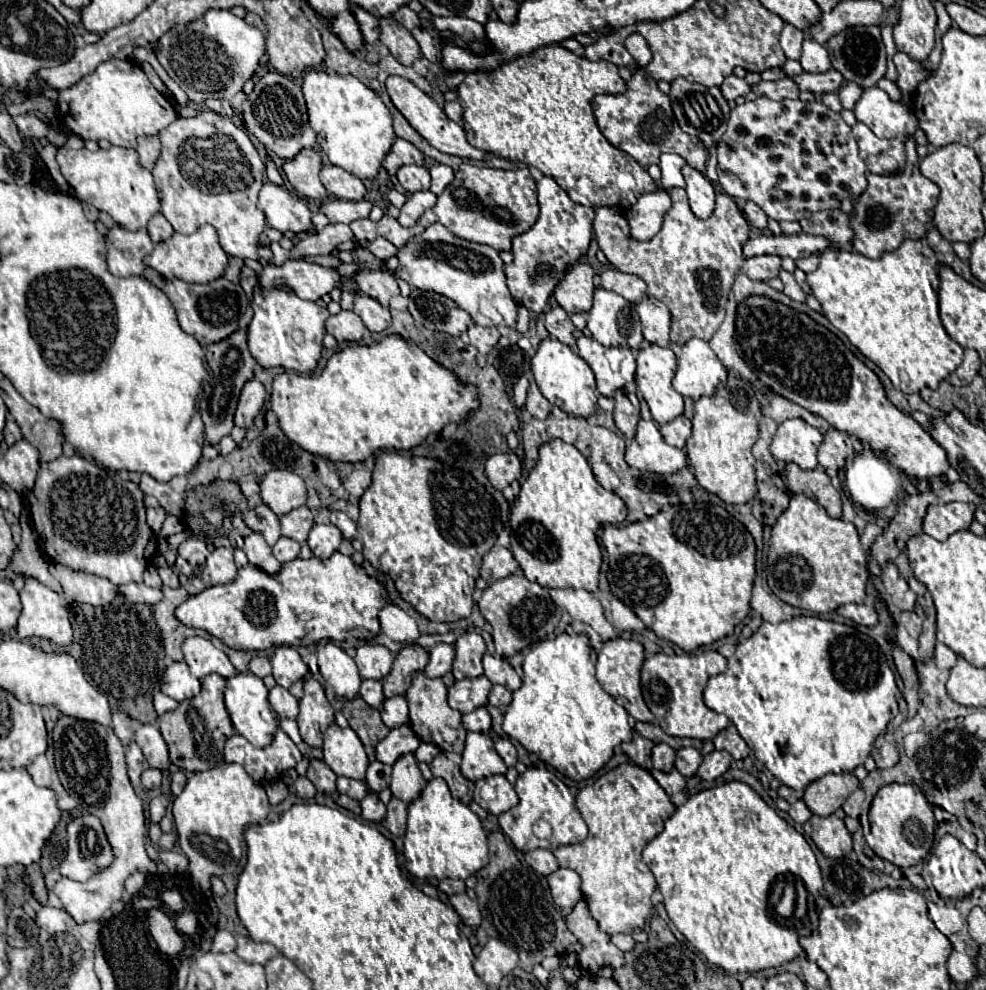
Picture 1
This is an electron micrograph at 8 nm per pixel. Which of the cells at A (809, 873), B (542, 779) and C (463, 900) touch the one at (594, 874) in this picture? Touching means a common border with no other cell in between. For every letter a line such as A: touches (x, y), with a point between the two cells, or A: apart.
A: touches (649, 842)
B: touches (582, 820)
C: apart

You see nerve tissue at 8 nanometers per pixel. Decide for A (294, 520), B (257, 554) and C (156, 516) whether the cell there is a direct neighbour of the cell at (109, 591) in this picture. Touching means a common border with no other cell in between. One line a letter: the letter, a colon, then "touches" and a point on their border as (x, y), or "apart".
A: apart
B: apart
C: apart

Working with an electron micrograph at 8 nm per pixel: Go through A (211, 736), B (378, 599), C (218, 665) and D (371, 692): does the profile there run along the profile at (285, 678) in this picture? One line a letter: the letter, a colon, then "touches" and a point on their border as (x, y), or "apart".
A: apart
B: touches (285, 645)
C: apart
D: apart

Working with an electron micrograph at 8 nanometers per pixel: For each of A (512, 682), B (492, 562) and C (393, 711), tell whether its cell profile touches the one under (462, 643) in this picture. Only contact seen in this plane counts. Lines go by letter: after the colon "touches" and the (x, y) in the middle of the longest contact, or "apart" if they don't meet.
A: touches (481, 664)
B: apart
C: apart

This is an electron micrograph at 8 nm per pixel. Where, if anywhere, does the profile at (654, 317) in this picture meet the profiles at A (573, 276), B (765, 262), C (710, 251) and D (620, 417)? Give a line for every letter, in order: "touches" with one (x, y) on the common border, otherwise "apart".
A: apart
B: apart
C: touches (668, 310)
D: apart

